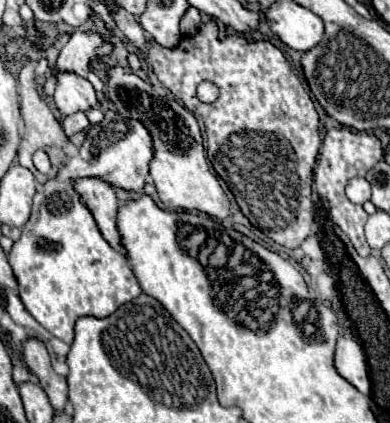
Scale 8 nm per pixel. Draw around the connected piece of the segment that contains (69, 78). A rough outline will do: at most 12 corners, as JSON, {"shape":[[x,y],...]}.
{"shape":[[61,74],[53,98],[61,116],[97,108],[93,86]]}

